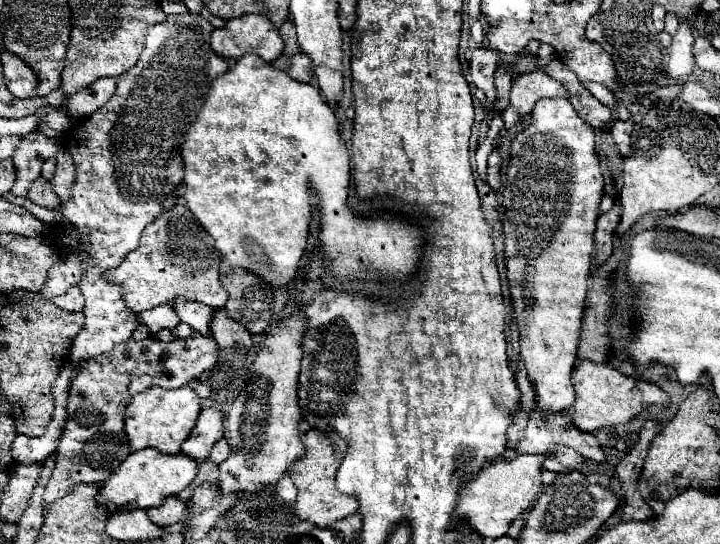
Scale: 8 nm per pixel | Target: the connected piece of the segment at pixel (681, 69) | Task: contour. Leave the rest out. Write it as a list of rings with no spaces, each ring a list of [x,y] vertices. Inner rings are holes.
[[[680,23],[678,33],[672,37],[670,47],[670,63],[668,63],[668,77],[670,79],[686,79],[694,69],[694,35],[690,31],[688,23]]]

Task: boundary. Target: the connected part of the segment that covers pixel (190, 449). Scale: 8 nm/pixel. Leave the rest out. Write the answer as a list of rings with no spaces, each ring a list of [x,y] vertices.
[[[214,403],[208,409],[202,409],[200,419],[186,443],[182,443],[182,453],[194,459],[208,459],[214,441],[224,437],[224,411],[222,405]]]

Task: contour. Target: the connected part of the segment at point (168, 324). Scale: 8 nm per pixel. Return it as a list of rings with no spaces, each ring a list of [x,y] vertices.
[[[154,307],[140,315],[140,325],[148,327],[150,333],[158,333],[160,329],[174,329],[178,323],[180,319],[170,307]]]

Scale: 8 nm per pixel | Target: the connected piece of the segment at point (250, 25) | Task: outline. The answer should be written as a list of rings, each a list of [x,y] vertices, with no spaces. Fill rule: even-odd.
[[[242,15],[226,21],[222,29],[212,31],[210,45],[224,59],[236,61],[246,53],[254,53],[266,63],[276,61],[284,49],[278,29],[260,15]]]

